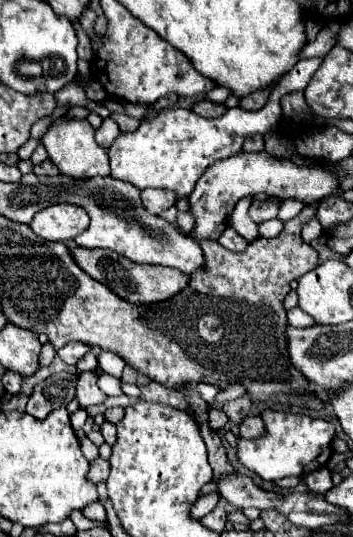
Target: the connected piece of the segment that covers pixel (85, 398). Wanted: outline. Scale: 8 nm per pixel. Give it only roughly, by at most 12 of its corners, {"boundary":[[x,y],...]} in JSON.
{"boundary":[[80,372],[76,400],[100,404],[106,394],[96,386],[96,372]]}

